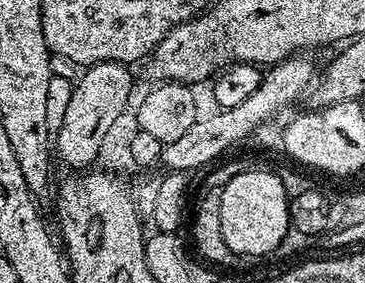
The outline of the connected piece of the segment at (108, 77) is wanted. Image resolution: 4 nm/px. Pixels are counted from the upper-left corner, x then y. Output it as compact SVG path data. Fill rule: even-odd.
M116 61L91 65L83 72L86 74L79 79L78 86L71 91L66 110L62 113L62 122L56 125L56 153L74 168L71 170L86 171L91 168L89 165L101 155L106 145L106 136L121 119L134 89L134 81L126 69L129 68L125 64Z

